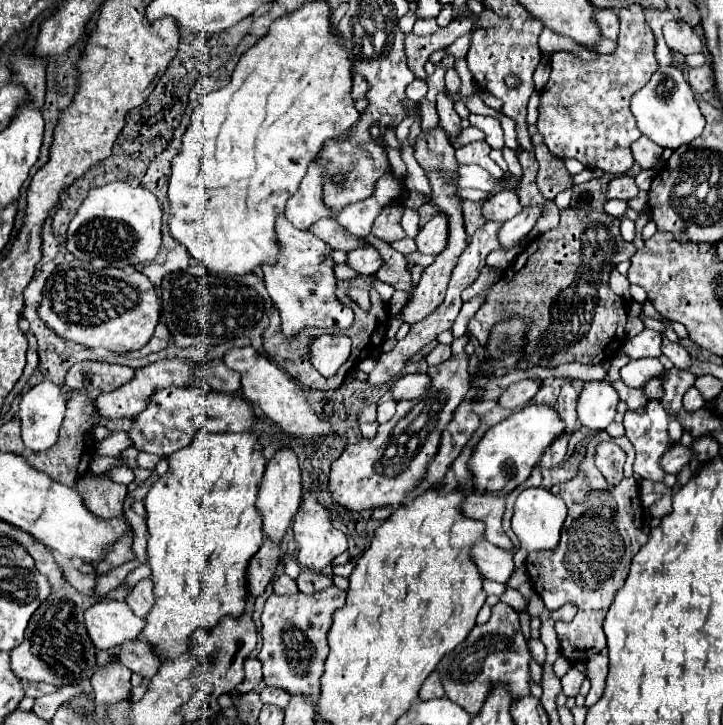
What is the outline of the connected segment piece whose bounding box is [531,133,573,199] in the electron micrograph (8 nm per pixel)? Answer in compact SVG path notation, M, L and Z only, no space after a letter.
M539 133L533 135L531 139L533 139L533 147L535 147L535 157L537 157L537 163L539 163L537 187L545 197L555 199L555 195L559 191L573 187L573 177L567 173L563 161L549 153L549 149L545 147L543 137Z

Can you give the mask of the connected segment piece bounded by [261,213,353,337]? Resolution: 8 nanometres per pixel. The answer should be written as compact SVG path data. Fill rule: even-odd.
M281 213L275 221L275 239L279 243L279 255L275 263L263 263L263 279L273 299L273 305L281 313L283 333L287 337L297 335L305 327L319 329L349 329L353 323L353 311L337 301L335 297L335 275L333 275L333 259L331 247L327 247L321 239L315 239L309 231L301 231L287 223Z

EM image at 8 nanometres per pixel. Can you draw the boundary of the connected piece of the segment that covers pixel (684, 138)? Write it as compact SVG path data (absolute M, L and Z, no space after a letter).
M673 67L657 69L657 73L643 87L643 91L639 91L635 99L631 99L631 111L637 119L639 131L663 149L675 151L683 145L689 145L695 137L703 133L705 127L705 117L699 111L691 85L685 81L683 73Z

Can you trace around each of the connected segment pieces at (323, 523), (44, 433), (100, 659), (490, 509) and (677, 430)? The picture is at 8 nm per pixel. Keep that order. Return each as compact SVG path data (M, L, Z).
M309 495L303 497L303 501L299 505L299 511L293 521L293 535L297 541L297 561L303 567L313 569L313 571L327 571L331 567L333 557L347 551L347 539L339 529L333 527L331 513L327 511L327 507Z
M41 381L23 393L17 417L21 419L23 443L33 451L49 449L57 443L65 415L67 393L49 381Z
M143 639L123 643L119 647L113 647L111 651L99 651L97 653L97 665L101 667L101 663L109 663L111 657L117 657L133 673L139 673L141 677L147 677L147 679L151 679L161 665L159 655Z
M469 493L461 505L463 505L465 517L473 517L473 519L479 519L485 523L485 539L489 543L493 543L501 549L507 549L507 551L515 551L515 545L501 529L501 515L503 515L503 507L505 507L505 497Z
M676 415L668 417L668 432L671 438L672 444L679 444L683 430L680 421Z

